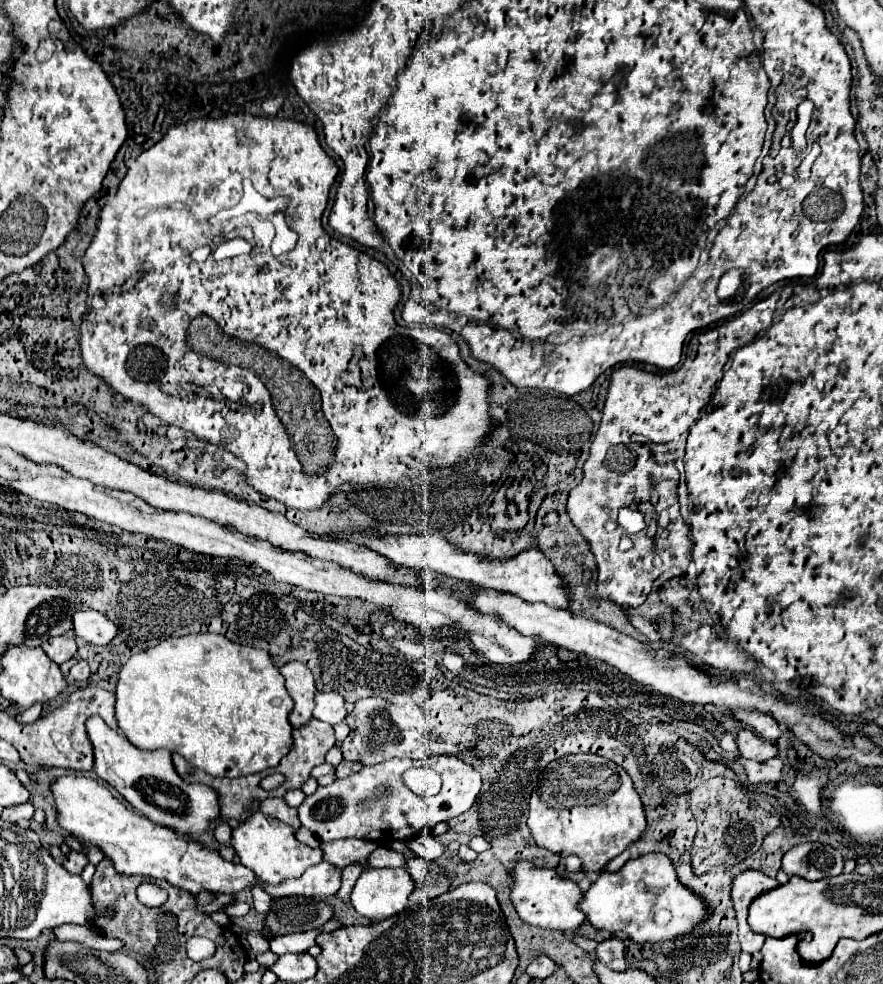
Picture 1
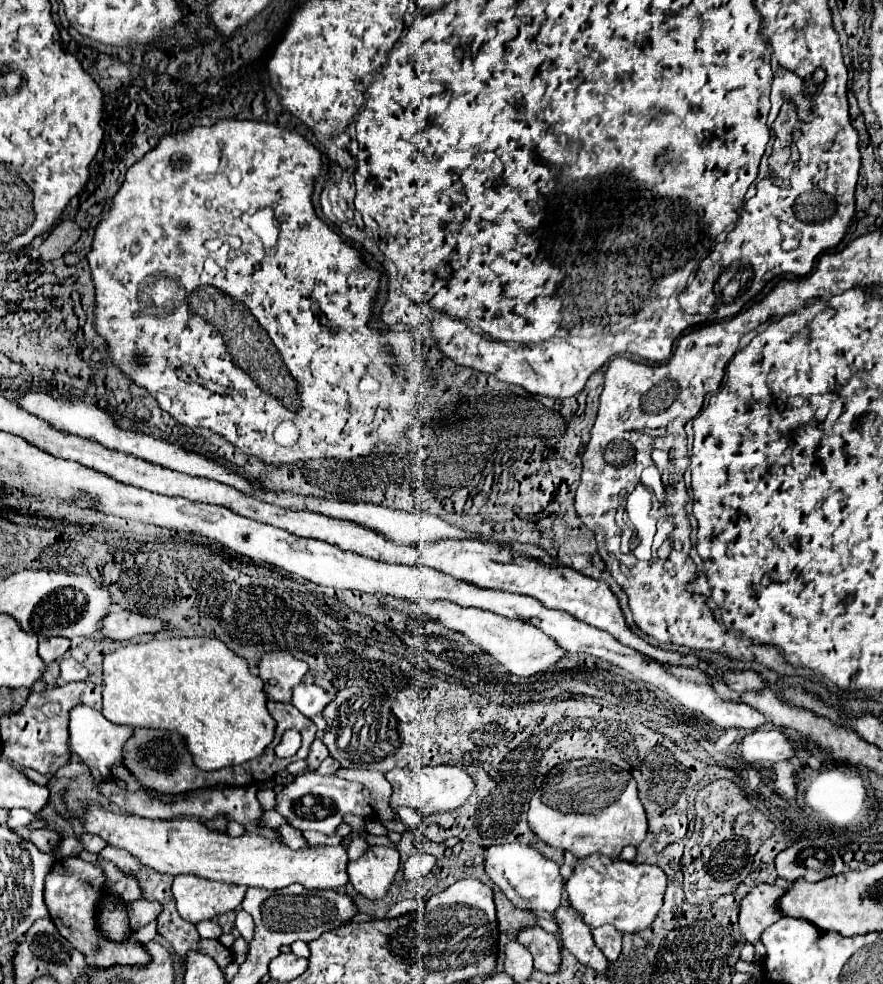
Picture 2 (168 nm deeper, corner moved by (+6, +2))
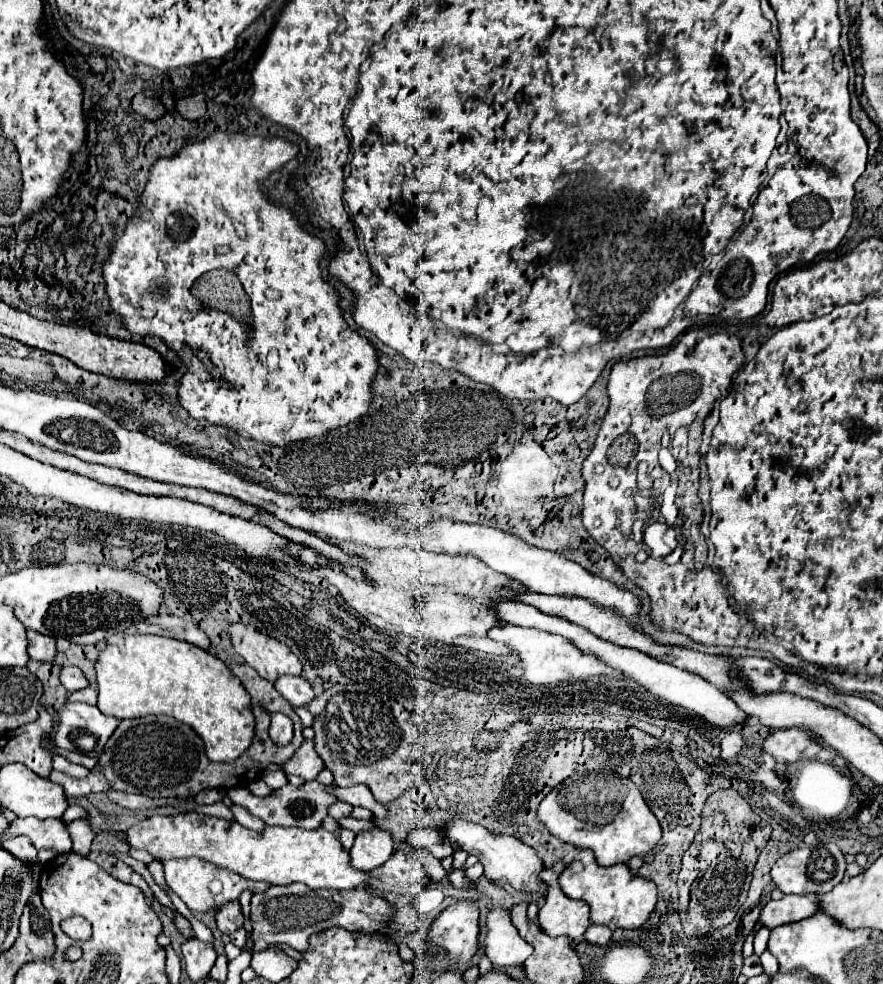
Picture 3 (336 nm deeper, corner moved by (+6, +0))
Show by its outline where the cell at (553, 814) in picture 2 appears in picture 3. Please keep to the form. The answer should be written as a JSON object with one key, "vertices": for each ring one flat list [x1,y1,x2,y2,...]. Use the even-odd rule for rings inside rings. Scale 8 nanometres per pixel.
{"vertices":[[588,770,568,776,540,802,538,818,558,840,576,848,590,848,600,866,628,862,632,856,650,852,660,836,660,824,646,806,638,786,608,770]]}

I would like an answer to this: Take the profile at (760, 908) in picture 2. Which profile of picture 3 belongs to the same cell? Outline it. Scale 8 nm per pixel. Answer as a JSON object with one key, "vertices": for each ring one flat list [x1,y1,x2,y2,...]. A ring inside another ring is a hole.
{"vertices":[[786,894,780,900,770,900,760,912,758,922,766,928,776,928,780,924,798,922,802,918,808,918,818,912,816,896,798,896,798,894]]}

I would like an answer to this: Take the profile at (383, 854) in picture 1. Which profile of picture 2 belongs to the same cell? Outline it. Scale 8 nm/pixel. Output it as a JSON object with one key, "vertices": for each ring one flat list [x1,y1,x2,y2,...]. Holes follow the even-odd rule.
{"vertices":[[352,838,350,844,348,844,348,858,350,858,350,860,360,858,366,848,368,848,368,844,366,844,364,838]]}

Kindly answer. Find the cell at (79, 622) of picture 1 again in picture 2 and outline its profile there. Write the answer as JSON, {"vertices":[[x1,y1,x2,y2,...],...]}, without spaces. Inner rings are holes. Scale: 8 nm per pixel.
{"vertices":[[118,610,104,618,104,626,100,632,112,640,130,640,142,634,164,632,166,628,168,624,156,616,142,616,142,614]]}

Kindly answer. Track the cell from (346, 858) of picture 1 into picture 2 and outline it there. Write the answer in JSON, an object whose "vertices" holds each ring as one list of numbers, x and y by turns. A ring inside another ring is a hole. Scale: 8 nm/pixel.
{"vertices":[[282,824,280,828,276,828,276,832,280,834,282,842,288,846,288,848,302,848,302,846,308,846,308,842,304,840,304,836,300,834,300,830,296,830,294,826,288,826,288,824]]}

